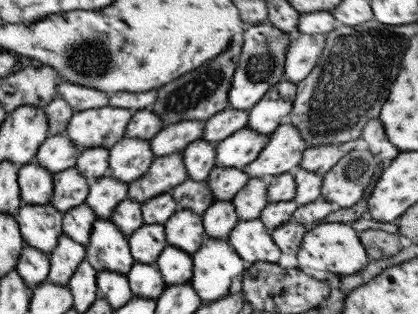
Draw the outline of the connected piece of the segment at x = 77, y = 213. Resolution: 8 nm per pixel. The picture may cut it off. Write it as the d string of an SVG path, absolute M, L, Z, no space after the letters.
M83 202L62 213L62 232L67 238L71 238L73 242L81 244L86 249L87 244L89 244L89 232L95 219L96 216L91 212L91 208Z

